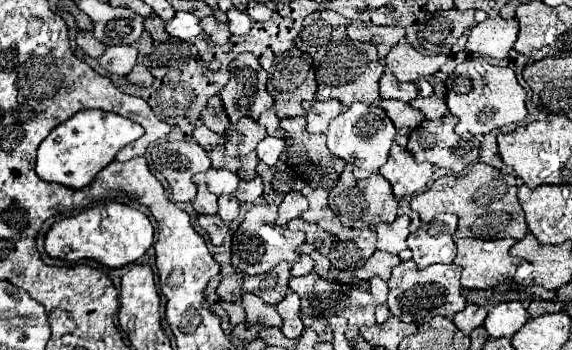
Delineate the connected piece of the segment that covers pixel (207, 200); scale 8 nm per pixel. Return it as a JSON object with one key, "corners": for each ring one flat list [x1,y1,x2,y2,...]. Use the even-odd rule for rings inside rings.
{"corners":[[199,185,193,207,197,213,217,213,217,197,207,189,207,185]]}

